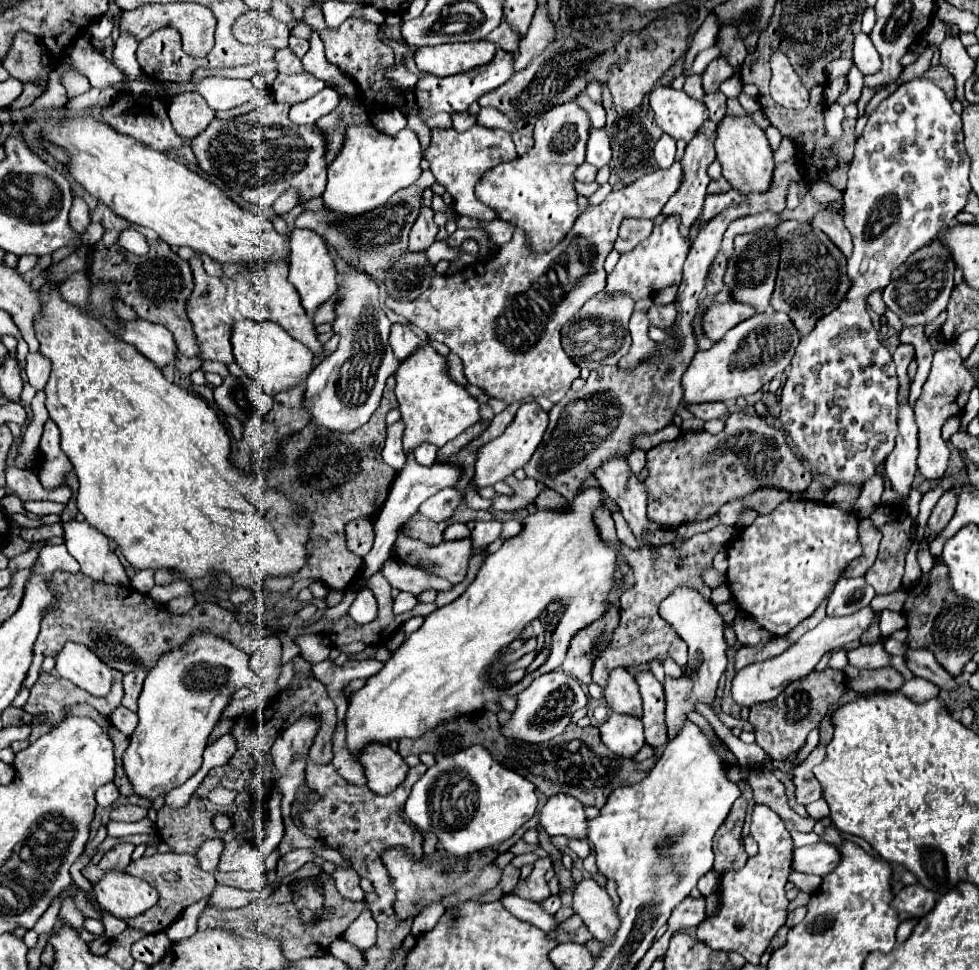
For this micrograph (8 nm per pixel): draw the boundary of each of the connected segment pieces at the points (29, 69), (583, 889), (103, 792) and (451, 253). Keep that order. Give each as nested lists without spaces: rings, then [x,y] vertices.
[[[19,31],[1,65],[19,81],[47,81],[47,73],[41,65],[41,47],[39,37]]]
[[[583,879],[577,883],[573,891],[573,911],[599,941],[611,939],[619,925],[611,897],[595,879]]]
[[[113,781],[97,789],[97,803],[99,803],[101,807],[113,805],[113,803],[117,801],[117,797],[119,797],[119,787],[117,787]]]
[[[435,241],[435,243],[425,251],[425,257],[427,257],[427,261],[435,267],[441,259],[453,261],[459,253],[461,253],[461,249],[451,249],[451,247],[445,245],[445,241]]]

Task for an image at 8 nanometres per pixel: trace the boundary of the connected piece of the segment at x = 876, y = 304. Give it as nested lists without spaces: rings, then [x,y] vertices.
[[[877,290],[871,297],[867,298],[867,303],[871,307],[871,309],[877,313],[878,315],[884,315],[886,310],[886,305],[883,302],[882,298],[882,290]]]

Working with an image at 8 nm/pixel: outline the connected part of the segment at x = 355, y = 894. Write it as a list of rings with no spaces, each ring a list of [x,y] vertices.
[[[337,867],[337,871],[333,873],[333,879],[335,879],[337,891],[339,891],[345,899],[363,901],[365,893],[363,893],[363,889],[359,887],[359,875],[357,875],[353,869],[351,869],[351,871],[345,871],[345,869]]]

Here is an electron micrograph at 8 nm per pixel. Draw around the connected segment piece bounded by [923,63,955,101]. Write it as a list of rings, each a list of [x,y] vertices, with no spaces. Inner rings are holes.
[[[941,63],[931,65],[931,67],[923,73],[923,77],[931,79],[937,87],[941,87],[941,89],[945,91],[945,95],[947,95],[949,101],[955,99],[955,79],[951,79],[951,73],[947,71],[947,67],[943,67]]]

